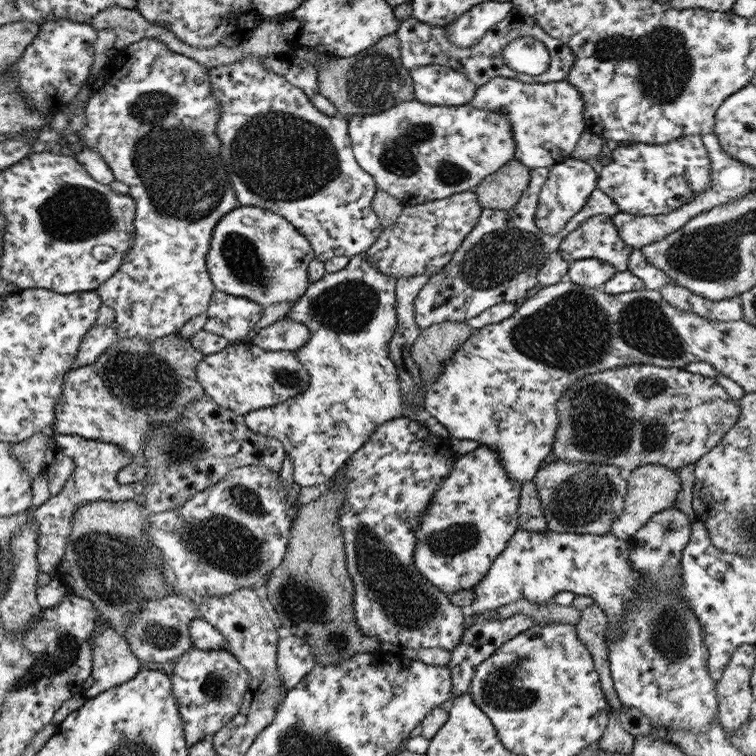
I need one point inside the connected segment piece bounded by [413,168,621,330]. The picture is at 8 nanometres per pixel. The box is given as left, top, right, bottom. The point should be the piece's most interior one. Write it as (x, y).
(499, 260)

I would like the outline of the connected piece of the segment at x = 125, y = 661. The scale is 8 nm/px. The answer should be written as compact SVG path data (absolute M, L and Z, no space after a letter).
M112 625L92 633L93 668L85 683L83 695L92 698L124 684L140 672L140 660L132 654L127 642Z

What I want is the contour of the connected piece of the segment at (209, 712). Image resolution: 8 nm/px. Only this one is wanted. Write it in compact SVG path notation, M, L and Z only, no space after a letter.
M192 647L174 661L174 673L170 681L171 694L175 698L182 722L183 736L187 746L191 747L206 736L219 732L232 721L232 717L247 699L251 679L245 666L240 665L228 648L200 650Z

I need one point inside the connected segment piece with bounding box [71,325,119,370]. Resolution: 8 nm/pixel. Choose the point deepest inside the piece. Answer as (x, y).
(99, 338)

